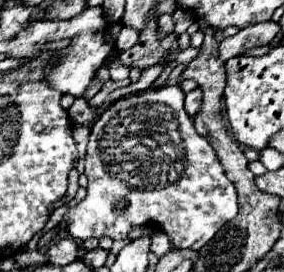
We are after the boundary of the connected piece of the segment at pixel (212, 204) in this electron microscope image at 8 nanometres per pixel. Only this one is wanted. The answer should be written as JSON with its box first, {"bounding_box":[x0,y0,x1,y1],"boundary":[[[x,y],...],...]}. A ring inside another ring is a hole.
{"bounding_box":[65,86,237,250],"boundary":[[[179,86],[149,88],[139,96],[143,98],[139,100],[139,118],[115,120],[115,130],[91,130],[85,156],[85,176],[89,180],[87,196],[65,214],[67,232],[81,242],[101,236],[123,240],[129,236],[129,230],[133,226],[151,224],[161,228],[169,236],[172,248],[201,250],[201,246],[207,244],[227,220],[237,216],[237,192],[227,180],[211,144],[195,132],[193,120],[183,108],[185,94]],[[137,144],[145,144],[151,148],[155,148],[157,144],[169,146],[161,148],[161,152],[127,152]]]}

